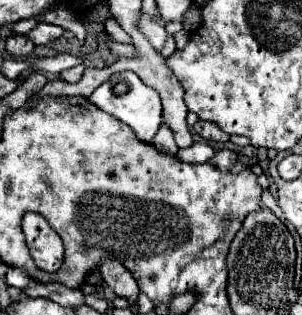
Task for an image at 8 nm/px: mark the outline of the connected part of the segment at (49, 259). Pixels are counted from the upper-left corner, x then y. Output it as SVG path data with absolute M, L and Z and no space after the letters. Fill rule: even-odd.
M27 213L23 217L23 233L39 269L47 273L60 269L64 256L63 242L39 213Z

